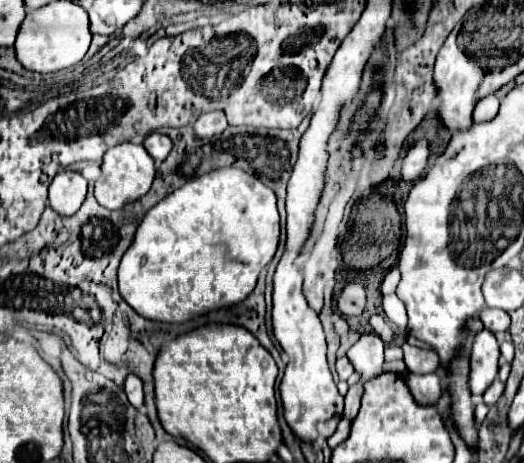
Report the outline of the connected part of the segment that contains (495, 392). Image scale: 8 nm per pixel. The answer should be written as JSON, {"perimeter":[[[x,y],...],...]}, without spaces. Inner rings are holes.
{"perimeter":[[[496,379],[496,381],[486,389],[486,393],[482,395],[482,399],[484,399],[484,403],[486,403],[488,407],[492,407],[492,405],[500,399],[502,393],[504,393],[504,383],[502,383],[500,379]]]}

